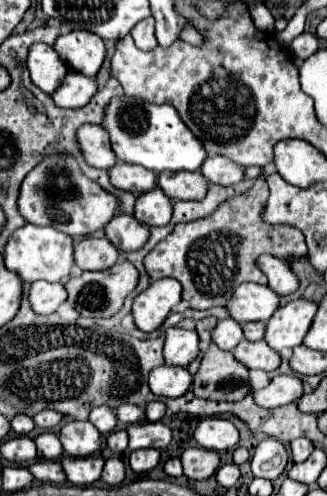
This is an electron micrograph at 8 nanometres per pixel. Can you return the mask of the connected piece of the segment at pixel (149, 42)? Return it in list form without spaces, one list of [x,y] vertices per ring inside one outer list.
[[[148,17],[144,21],[140,21],[134,29],[132,29],[132,39],[136,43],[138,49],[142,51],[150,51],[154,49],[158,43],[156,43],[156,37],[154,37],[154,17]]]

